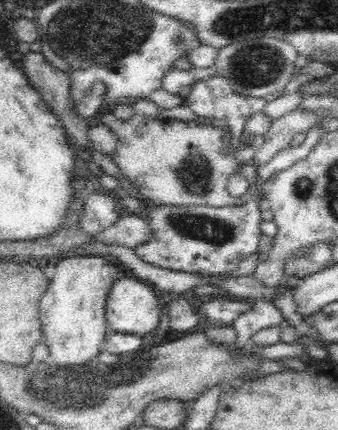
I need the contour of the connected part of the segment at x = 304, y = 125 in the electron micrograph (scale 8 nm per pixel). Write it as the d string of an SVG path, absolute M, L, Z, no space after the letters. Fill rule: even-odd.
M294 109L272 121L269 131L255 143L252 163L257 167L269 163L274 157L284 155L285 148L298 133L306 133L322 122L322 115Z

